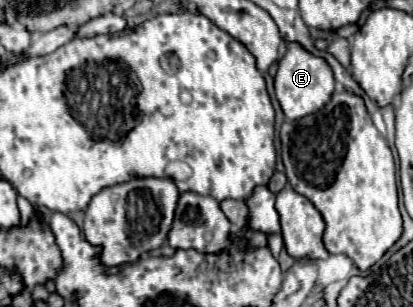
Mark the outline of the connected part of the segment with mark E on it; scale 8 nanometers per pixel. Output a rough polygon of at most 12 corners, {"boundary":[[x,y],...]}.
{"boundary":[[285,42],[275,96],[289,120],[335,90],[325,58]]}

